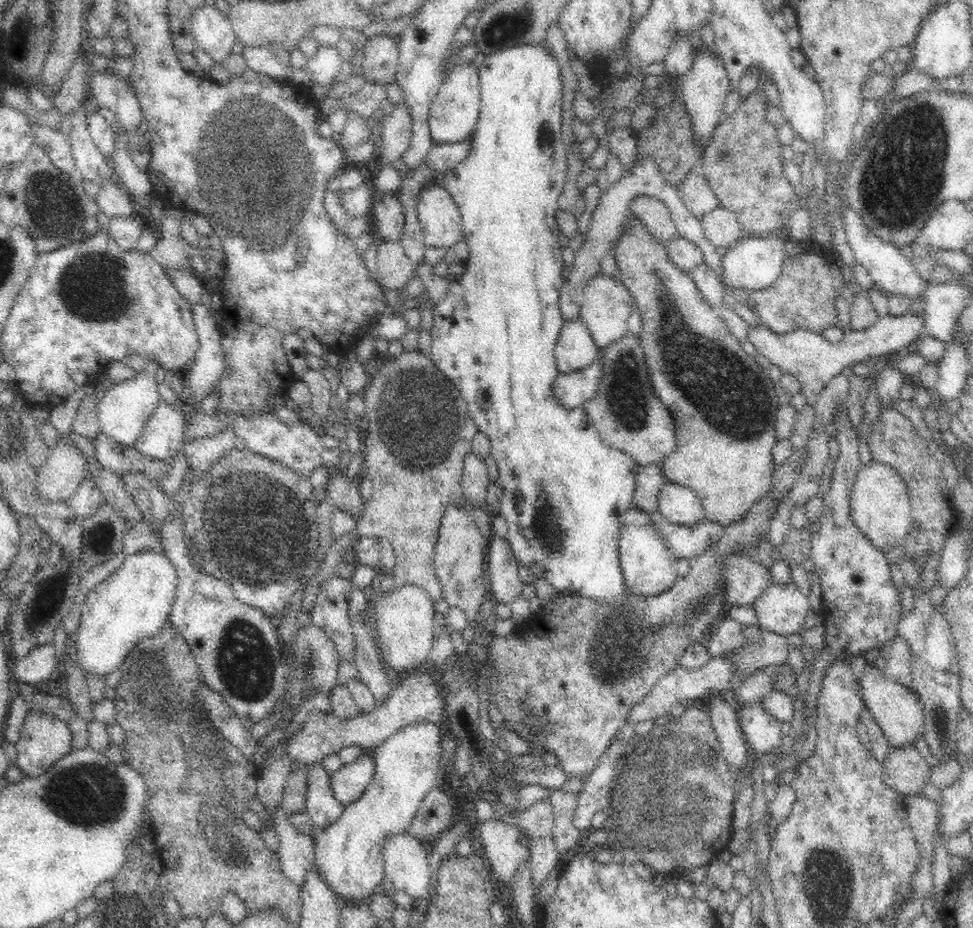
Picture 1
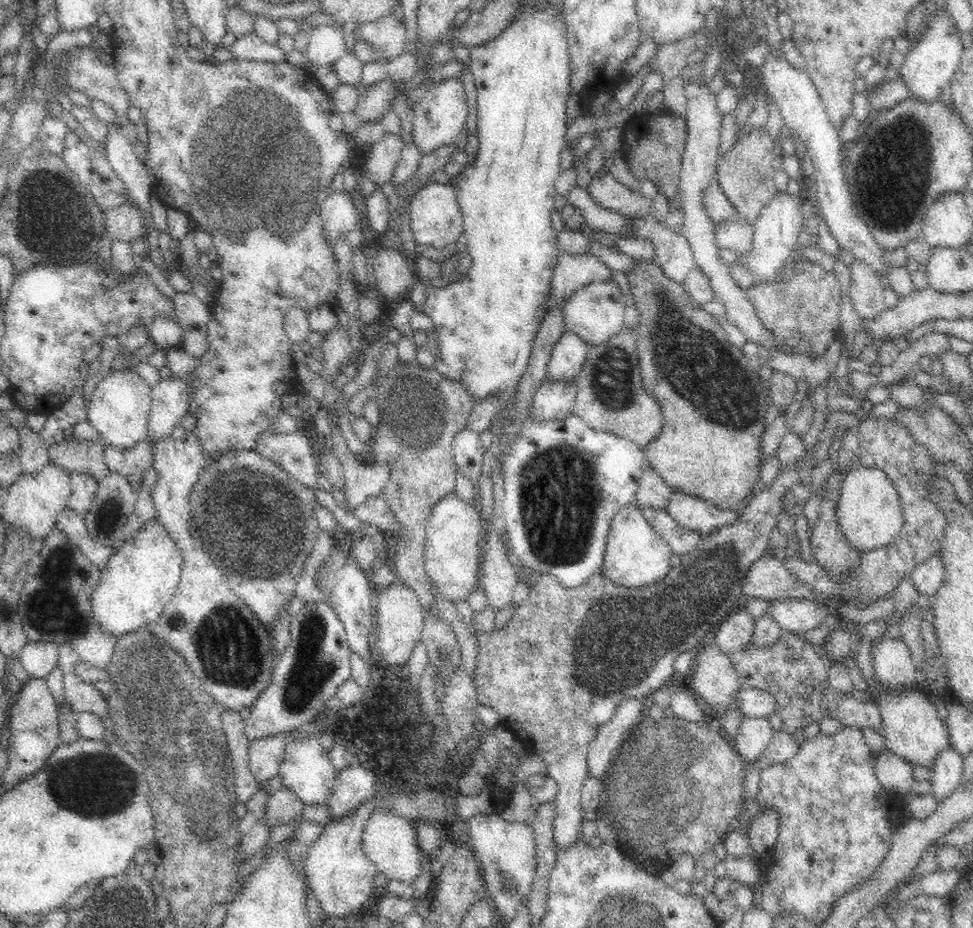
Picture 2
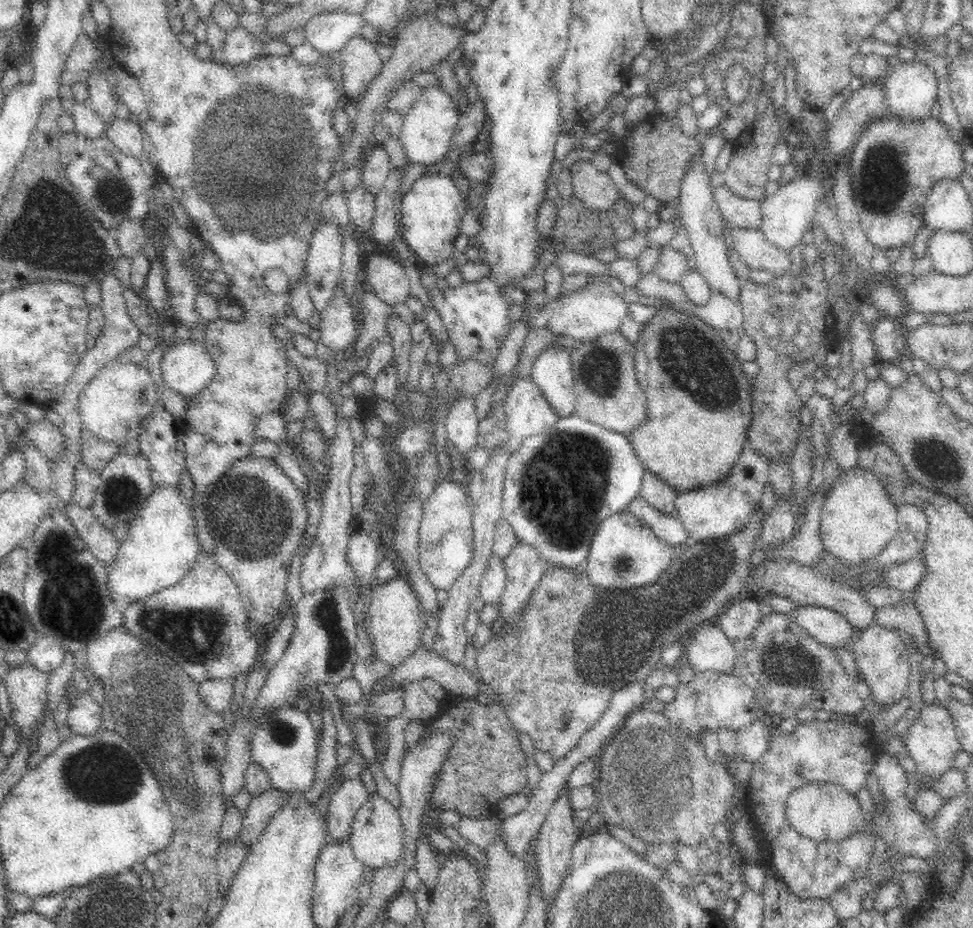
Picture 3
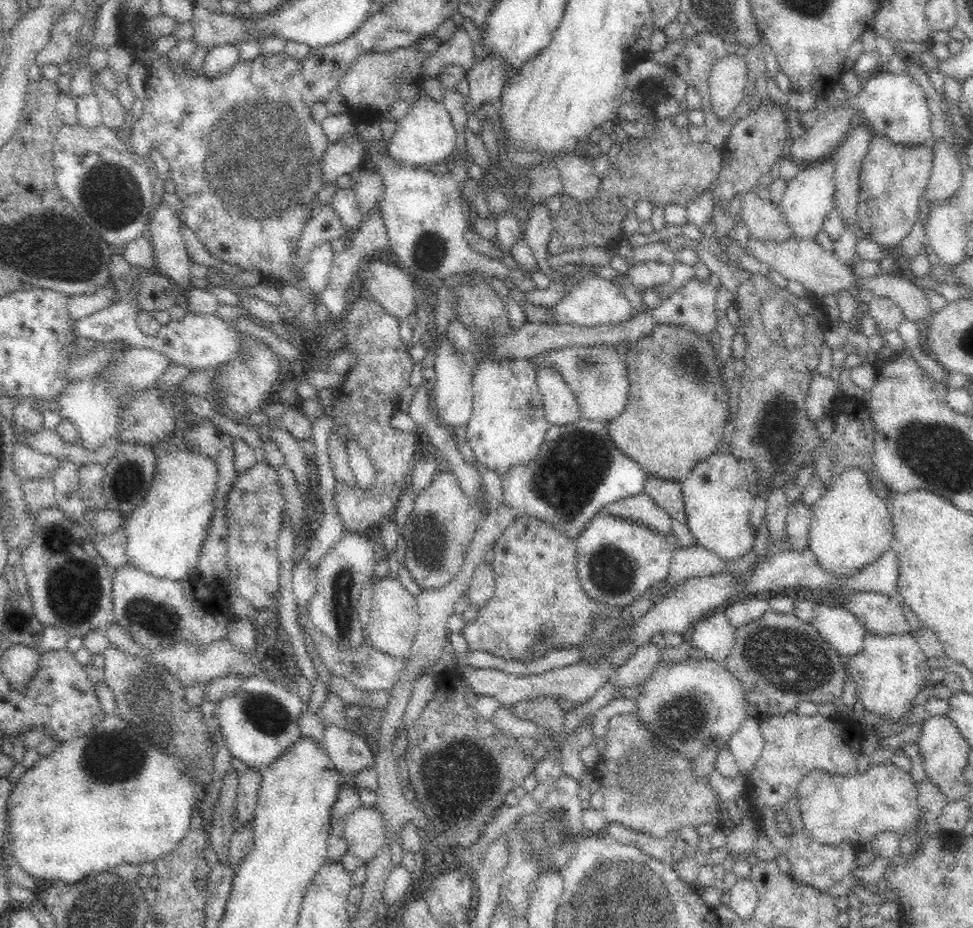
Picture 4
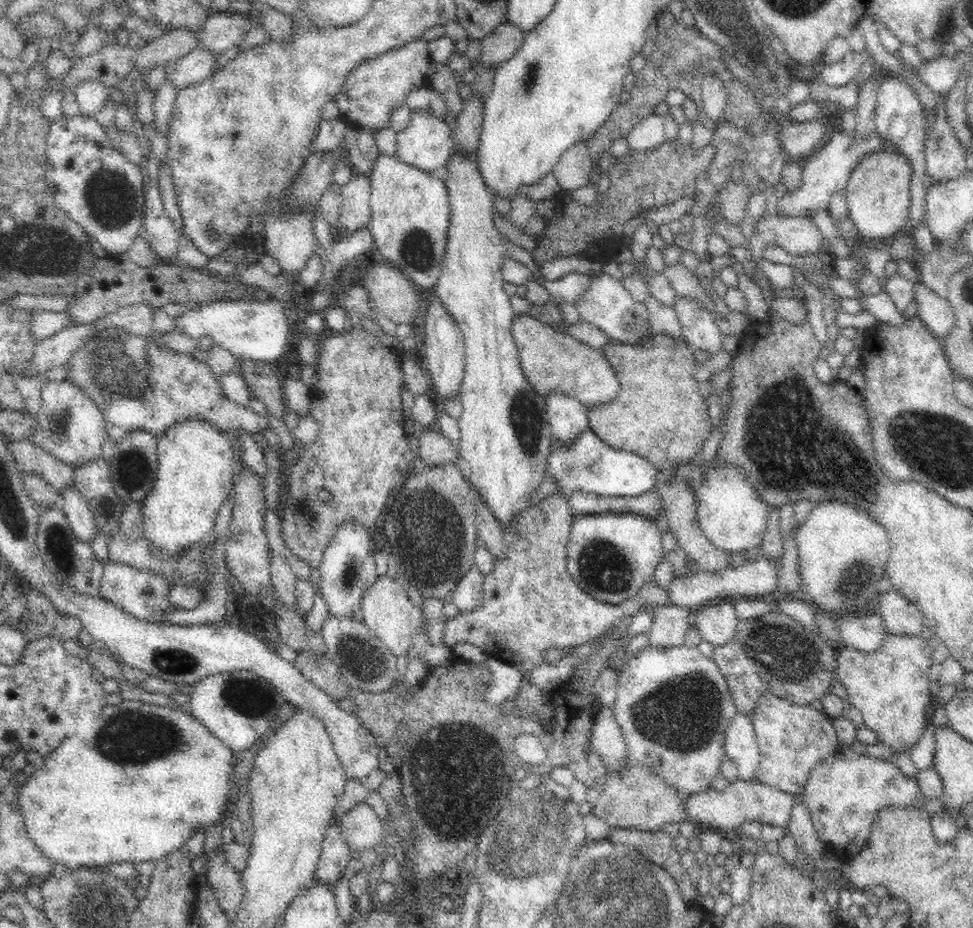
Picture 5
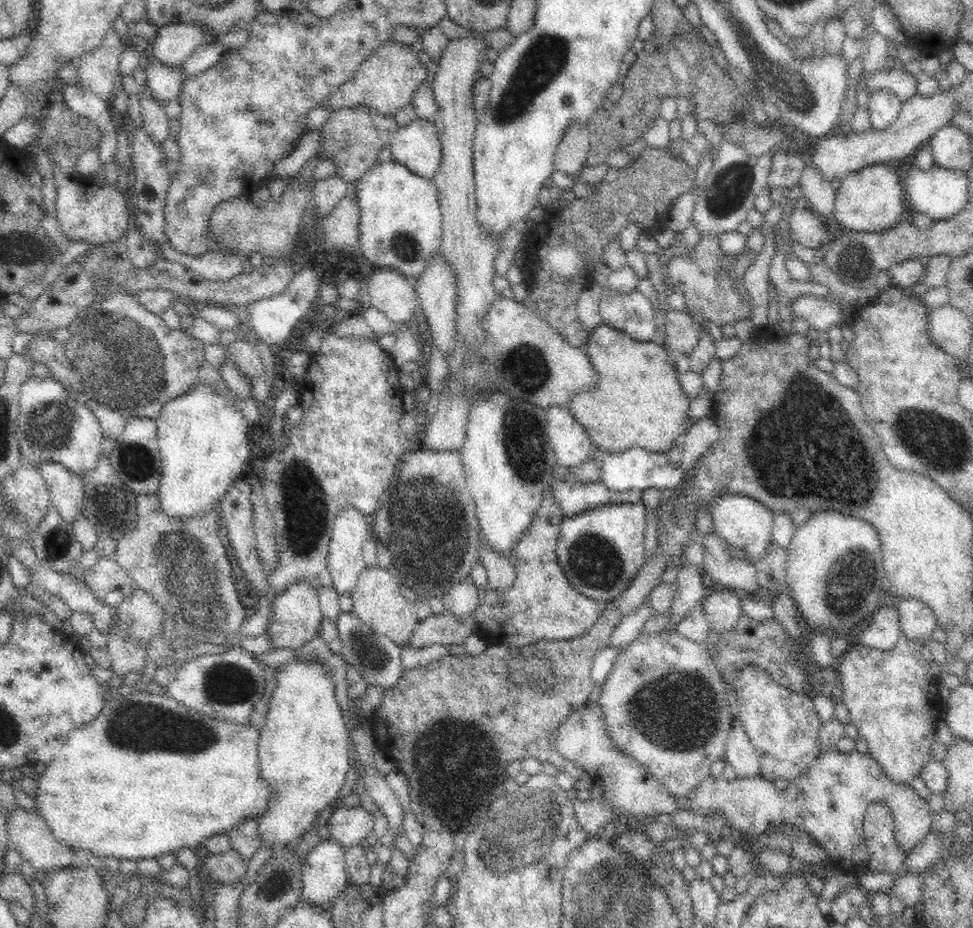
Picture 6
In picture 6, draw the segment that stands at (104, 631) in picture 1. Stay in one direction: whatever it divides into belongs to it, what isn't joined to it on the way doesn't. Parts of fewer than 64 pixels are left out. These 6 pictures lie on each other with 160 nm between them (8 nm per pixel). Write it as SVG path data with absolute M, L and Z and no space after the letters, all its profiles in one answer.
M205 381L194 392L184 394L162 408L161 416L155 421L157 424L157 443L162 464L162 475L159 489L156 492L162 513L172 521L185 521L203 517L220 506L232 484L241 480L247 473L251 463L249 452L248 428L249 424L240 414L238 406L228 402L210 388Z

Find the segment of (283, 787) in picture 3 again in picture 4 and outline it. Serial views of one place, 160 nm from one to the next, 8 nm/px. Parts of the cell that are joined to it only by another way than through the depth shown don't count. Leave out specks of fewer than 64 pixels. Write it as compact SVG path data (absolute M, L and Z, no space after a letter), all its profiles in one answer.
M252 676L243 682L239 695L219 700L211 722L221 726L233 758L238 758L252 769L260 770L271 767L298 739L304 737L298 720L306 707L295 690L280 682Z

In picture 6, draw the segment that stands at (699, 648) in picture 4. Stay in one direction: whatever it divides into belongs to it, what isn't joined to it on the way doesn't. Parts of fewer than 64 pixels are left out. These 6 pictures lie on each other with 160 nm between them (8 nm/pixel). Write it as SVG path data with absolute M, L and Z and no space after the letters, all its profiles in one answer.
M710 587L702 602L709 630L718 636L730 632L742 615L741 594L734 590Z

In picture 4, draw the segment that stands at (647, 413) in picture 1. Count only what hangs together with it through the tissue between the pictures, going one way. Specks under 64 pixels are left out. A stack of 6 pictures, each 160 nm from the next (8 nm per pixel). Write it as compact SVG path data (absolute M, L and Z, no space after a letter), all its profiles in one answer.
M598 344L590 347L570 347L556 352L548 352L532 358L531 365L536 370L545 363L554 365L564 377L566 385L573 392L580 413L588 421L604 423L614 422L630 404L627 354L618 352L618 344Z

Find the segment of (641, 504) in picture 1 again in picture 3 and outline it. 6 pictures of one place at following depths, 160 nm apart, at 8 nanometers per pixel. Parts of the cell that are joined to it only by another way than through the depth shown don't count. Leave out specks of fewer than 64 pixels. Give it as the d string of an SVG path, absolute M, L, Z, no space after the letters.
M645 469L639 495L648 505L652 505L652 508L674 514L674 504L678 494L648 469Z

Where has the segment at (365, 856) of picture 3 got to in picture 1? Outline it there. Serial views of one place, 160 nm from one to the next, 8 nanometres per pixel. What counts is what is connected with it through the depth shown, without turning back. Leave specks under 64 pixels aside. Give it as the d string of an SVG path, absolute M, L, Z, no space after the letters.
M396 834L384 844L385 880L392 883L394 891L408 894L413 901L426 899L432 884L431 866L428 855L429 847L424 841L408 834Z

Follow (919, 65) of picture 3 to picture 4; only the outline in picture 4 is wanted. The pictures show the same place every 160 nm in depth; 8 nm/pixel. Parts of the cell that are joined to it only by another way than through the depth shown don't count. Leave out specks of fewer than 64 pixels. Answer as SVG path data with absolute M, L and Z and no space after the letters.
M880 70L866 77L862 83L862 90L855 96L849 97L840 85L836 85L826 102L830 107L849 102L861 110L862 118L875 134L883 134L894 144L912 146L932 141L931 138L931 110L927 103L927 94L920 82L917 82L906 70L900 74Z

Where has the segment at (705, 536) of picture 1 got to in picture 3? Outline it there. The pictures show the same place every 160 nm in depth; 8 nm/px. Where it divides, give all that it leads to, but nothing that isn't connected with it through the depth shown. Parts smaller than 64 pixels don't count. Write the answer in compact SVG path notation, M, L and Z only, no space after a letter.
M638 495L627 508L644 526L652 529L652 532L662 541L664 544L669 547L674 548L675 546L681 544L687 544L690 542L688 531L684 528L684 525L681 523L681 520L675 514L668 514L665 512L660 512L655 508L652 508L652 505L648 505L642 496Z

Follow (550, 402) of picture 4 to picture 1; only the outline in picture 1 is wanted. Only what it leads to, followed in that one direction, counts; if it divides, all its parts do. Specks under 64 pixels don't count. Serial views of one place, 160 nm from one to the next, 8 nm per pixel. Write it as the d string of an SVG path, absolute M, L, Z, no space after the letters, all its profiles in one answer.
M579 316L565 321L554 348L558 371L570 374L587 368L597 358L599 350L594 336Z

